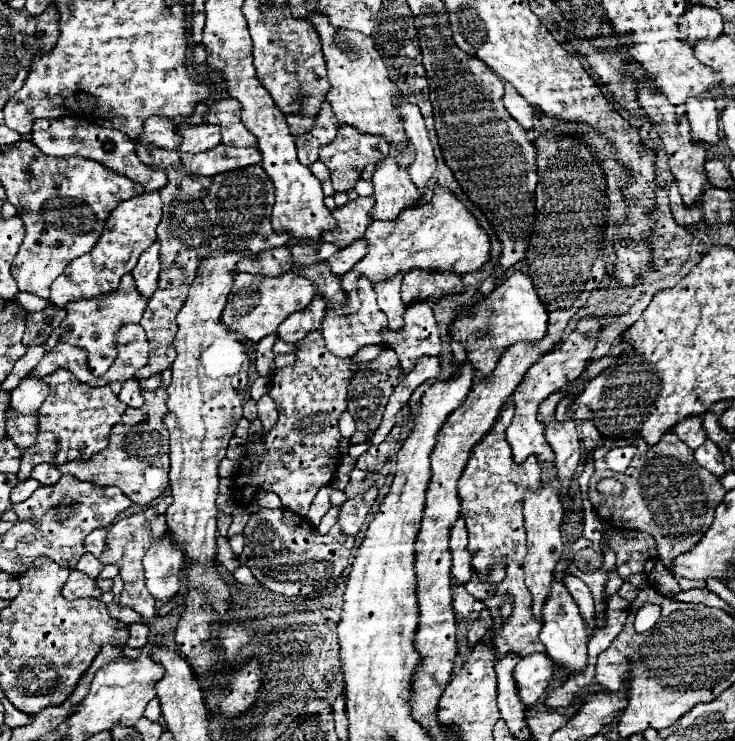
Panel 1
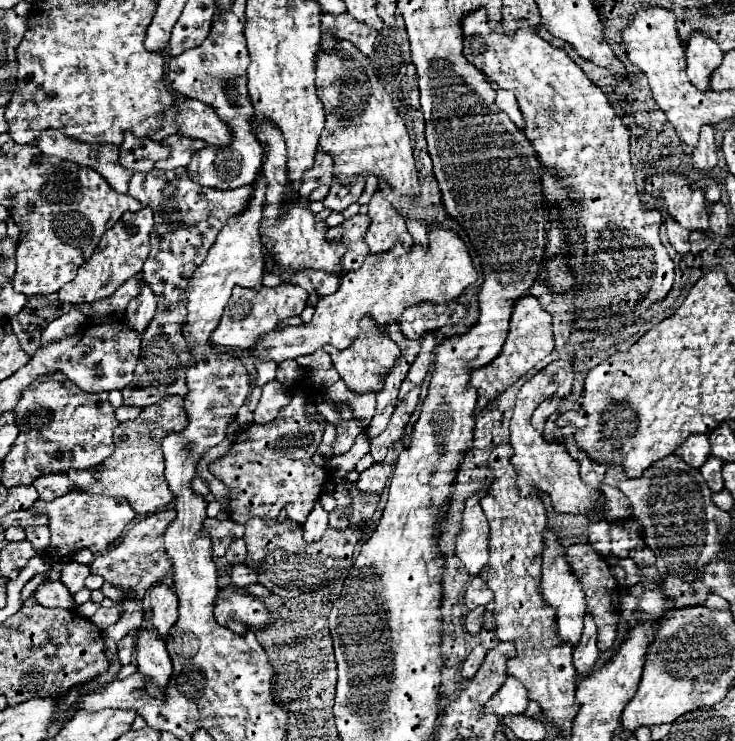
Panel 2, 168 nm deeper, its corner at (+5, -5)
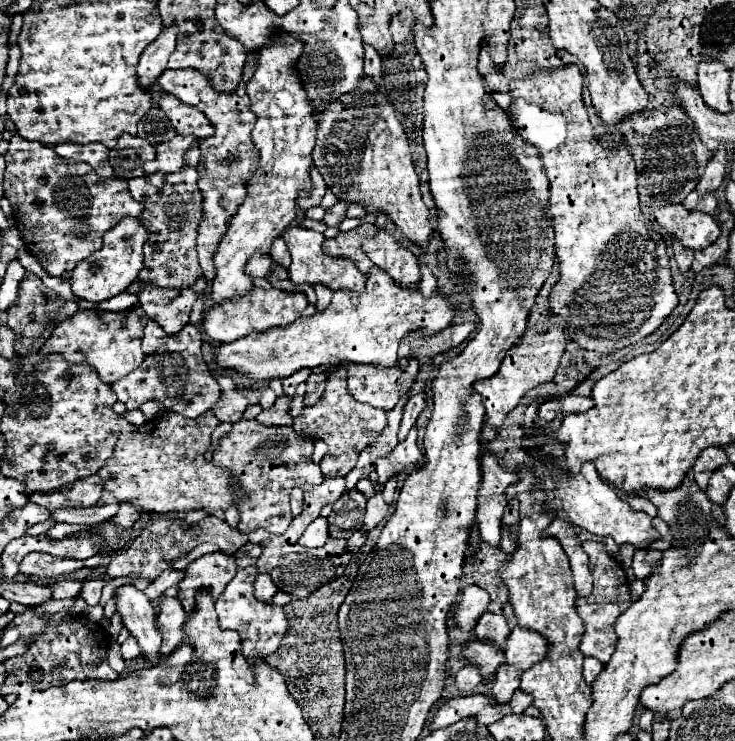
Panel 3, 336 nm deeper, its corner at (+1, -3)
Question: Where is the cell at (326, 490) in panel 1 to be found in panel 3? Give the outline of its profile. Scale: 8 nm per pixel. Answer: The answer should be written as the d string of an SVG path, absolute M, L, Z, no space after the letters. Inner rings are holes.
M318 517L306 527L304 535L300 537L300 545L304 545L304 547L322 547L326 543L326 539L328 539L326 517Z

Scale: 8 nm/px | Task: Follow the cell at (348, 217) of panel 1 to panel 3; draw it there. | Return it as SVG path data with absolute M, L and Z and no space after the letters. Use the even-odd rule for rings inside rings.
M364 223L364 225L358 225L356 229L352 231L346 231L346 233L340 233L332 239L326 239L324 241L324 251L334 255L334 257L348 257L356 263L356 267L366 275L370 271L370 267L374 265L366 253L362 253L362 239L368 237L368 235L374 235L376 231L376 225L374 223Z

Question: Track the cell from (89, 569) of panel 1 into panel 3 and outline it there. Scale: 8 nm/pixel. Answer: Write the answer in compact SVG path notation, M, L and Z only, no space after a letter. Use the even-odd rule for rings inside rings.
M60 579L54 583L54 599L66 599L66 597L76 597L82 589L84 581L78 579Z

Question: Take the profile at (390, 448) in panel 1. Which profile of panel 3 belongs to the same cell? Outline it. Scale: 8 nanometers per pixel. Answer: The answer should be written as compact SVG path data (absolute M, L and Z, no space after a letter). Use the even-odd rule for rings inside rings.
M376 491L370 499L368 499L368 509L366 509L366 517L364 517L364 529L374 529L388 511L388 503L384 499L384 491Z

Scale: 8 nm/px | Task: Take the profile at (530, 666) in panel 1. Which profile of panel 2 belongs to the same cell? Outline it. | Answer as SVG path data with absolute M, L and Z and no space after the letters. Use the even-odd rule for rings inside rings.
M508 677L506 683L502 685L502 689L498 691L498 695L492 697L492 707L496 715L508 715L508 713L524 713L528 707L528 695L526 695L526 687L522 687L522 683L514 677Z

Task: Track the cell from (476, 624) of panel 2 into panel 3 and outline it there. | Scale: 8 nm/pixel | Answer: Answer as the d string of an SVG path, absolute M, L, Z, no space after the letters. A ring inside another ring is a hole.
M484 613L482 619L476 623L474 633L480 641L486 641L498 649L506 647L506 637L510 635L510 629L506 625L506 619L496 613Z

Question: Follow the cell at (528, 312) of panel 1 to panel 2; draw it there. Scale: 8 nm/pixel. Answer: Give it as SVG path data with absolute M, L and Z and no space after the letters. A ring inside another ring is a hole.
M526 295L526 297L518 299L518 303L514 305L514 315L510 319L508 339L504 343L502 353L498 355L498 359L494 359L494 363L490 363L478 371L472 371L470 385L478 391L478 395L486 397L486 401L494 403L500 393L504 393L510 385L514 385L520 377L524 377L532 367L536 367L536 363L540 363L552 351L554 351L552 317L550 317L550 313L546 313L542 309L542 305L536 297Z

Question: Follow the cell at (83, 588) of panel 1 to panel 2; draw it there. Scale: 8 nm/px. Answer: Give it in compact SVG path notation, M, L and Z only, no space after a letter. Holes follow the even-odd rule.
M46 581L42 585L36 587L34 591L34 599L42 605L42 607L62 607L62 609L72 609L74 605L74 597L66 591L66 587L62 587L60 581Z

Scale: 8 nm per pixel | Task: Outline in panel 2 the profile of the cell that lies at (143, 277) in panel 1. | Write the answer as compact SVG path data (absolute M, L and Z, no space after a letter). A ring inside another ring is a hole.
M144 285L142 289L142 295L134 297L126 311L124 311L124 317L126 317L126 323L138 331L138 333L144 333L146 327L150 325L150 319L154 317L156 313L156 299L154 299L154 293Z

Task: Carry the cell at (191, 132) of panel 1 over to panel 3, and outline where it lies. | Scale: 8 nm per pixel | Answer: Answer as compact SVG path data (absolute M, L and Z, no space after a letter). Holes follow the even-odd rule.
M176 135L174 139L166 141L166 143L160 143L156 147L156 159L154 161L146 161L144 165L144 171L146 173L156 173L156 171L162 171L162 173L176 173L182 169L184 165L184 155L190 147L194 147L200 139L196 137L182 137L182 135Z

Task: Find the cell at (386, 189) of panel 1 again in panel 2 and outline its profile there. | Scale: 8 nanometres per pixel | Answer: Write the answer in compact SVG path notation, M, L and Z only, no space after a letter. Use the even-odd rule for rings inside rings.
M376 191L372 195L368 215L372 219L366 231L366 243L370 247L370 253L386 253L398 243L402 243L406 251L412 249L412 237L406 231L406 219L392 209L392 205L384 199L382 191Z

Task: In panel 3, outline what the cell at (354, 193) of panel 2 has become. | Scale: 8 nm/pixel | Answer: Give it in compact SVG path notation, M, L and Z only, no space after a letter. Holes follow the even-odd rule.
M338 201L334 207L326 209L326 215L324 215L324 223L328 227L338 227L344 219L346 219L346 207L350 205L350 201Z

